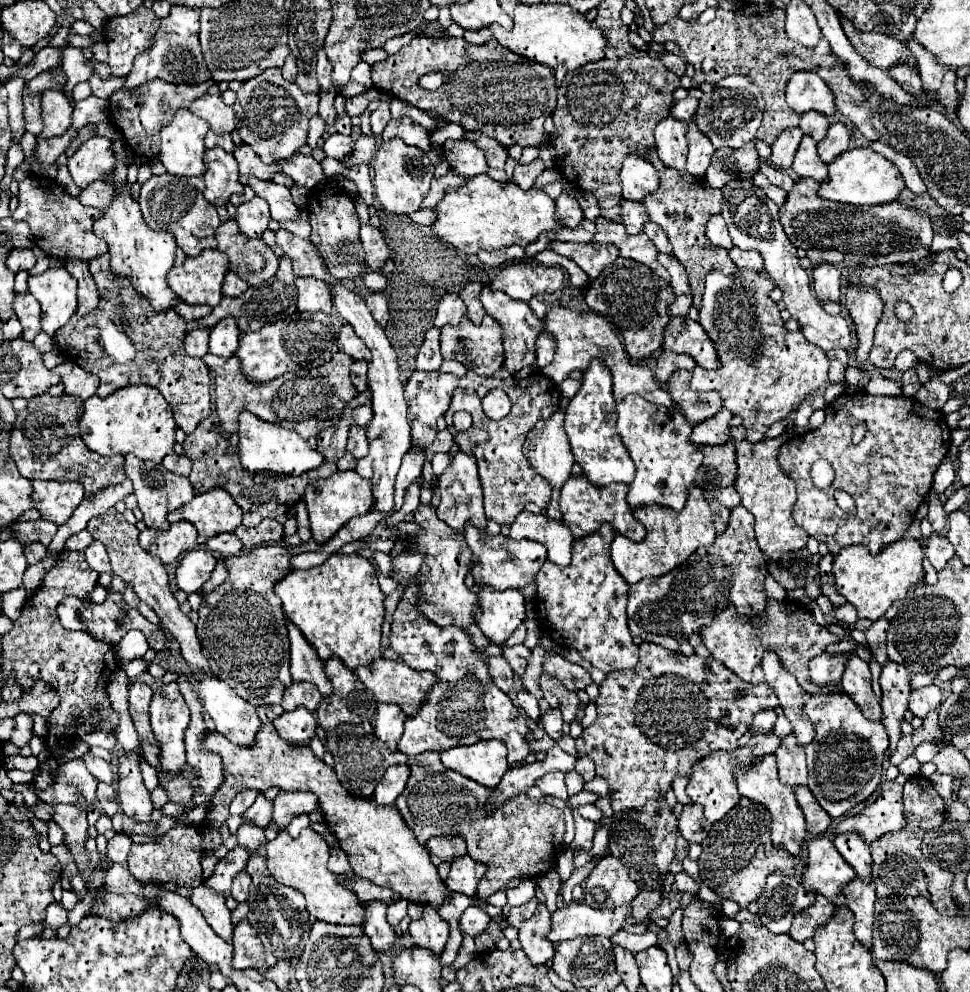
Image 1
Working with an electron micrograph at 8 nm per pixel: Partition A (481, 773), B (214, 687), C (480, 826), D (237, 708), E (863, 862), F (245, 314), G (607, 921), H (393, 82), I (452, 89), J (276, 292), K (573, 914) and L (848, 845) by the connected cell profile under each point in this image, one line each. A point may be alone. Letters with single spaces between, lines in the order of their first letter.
A
B D
C
E L
F J
G K
H I

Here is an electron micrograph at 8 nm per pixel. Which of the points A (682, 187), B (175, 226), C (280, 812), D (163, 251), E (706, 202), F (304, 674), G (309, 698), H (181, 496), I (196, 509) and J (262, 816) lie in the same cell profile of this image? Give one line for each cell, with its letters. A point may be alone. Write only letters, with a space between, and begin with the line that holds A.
A E
B
C
D
F
G
H
I
J

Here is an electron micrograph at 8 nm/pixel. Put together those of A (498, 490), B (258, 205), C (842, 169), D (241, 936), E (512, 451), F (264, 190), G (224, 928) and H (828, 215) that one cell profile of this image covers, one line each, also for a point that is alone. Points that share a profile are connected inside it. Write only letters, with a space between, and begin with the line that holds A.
A E
B
C
D
F
G
H

